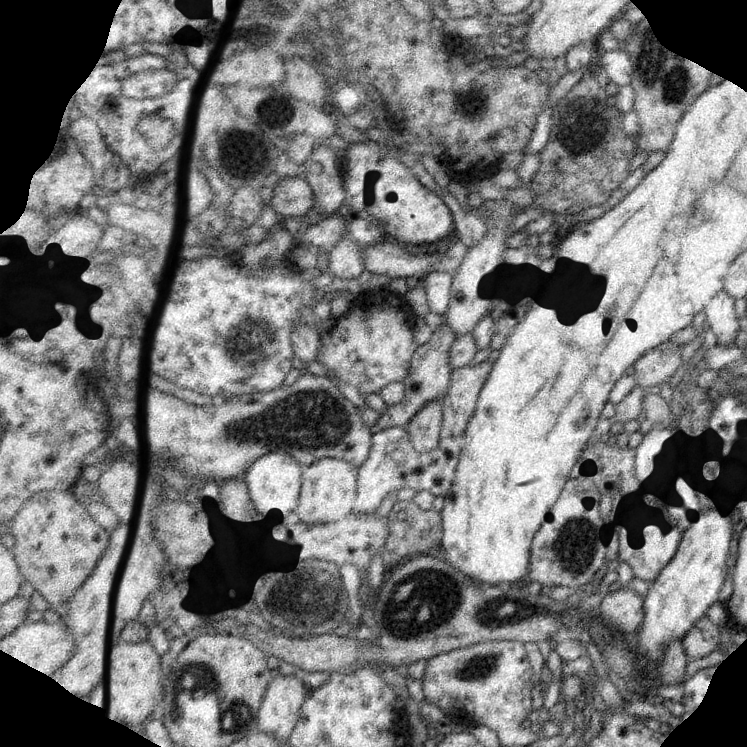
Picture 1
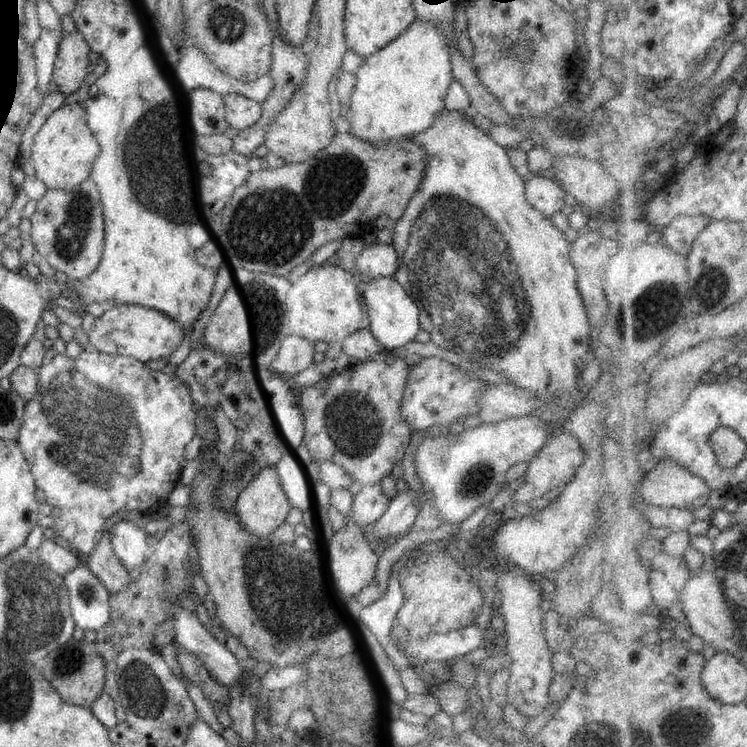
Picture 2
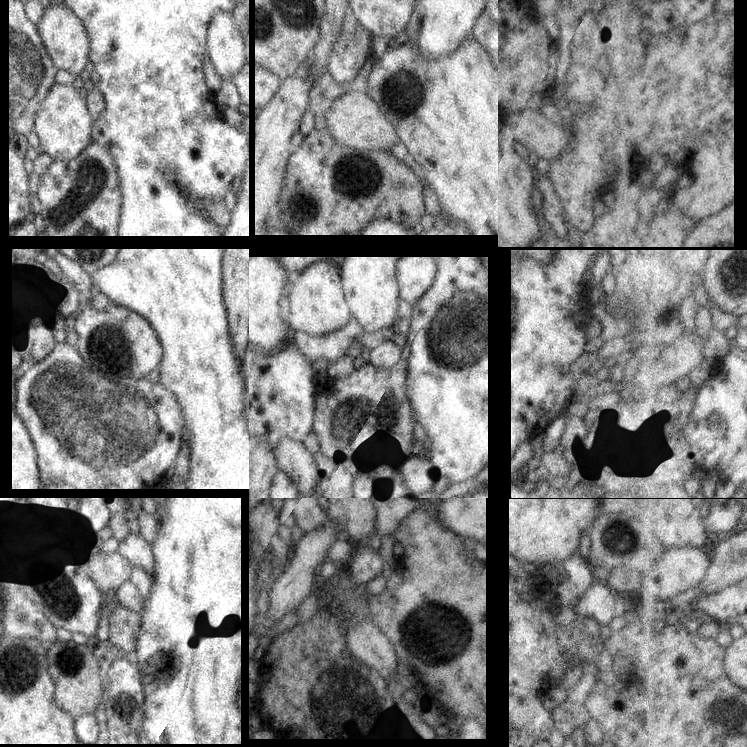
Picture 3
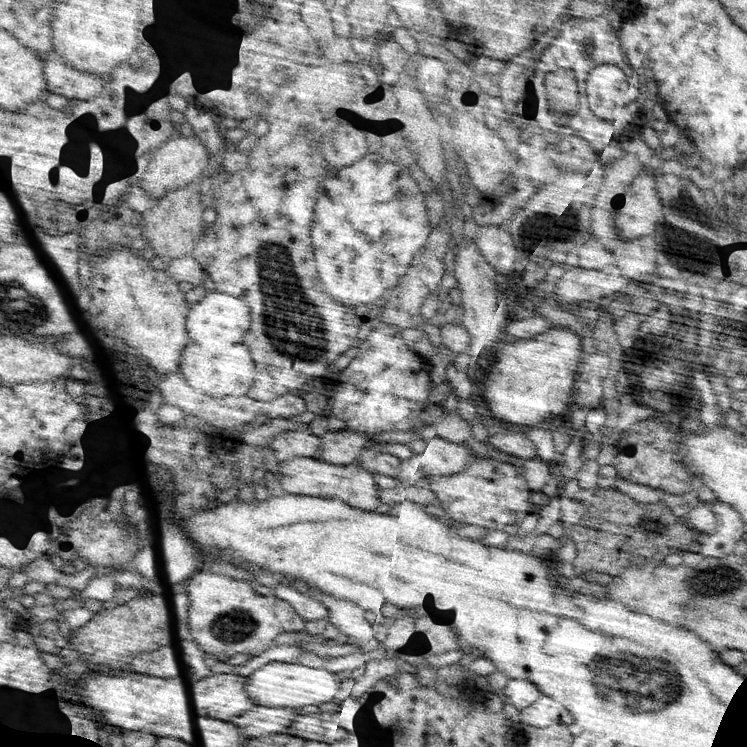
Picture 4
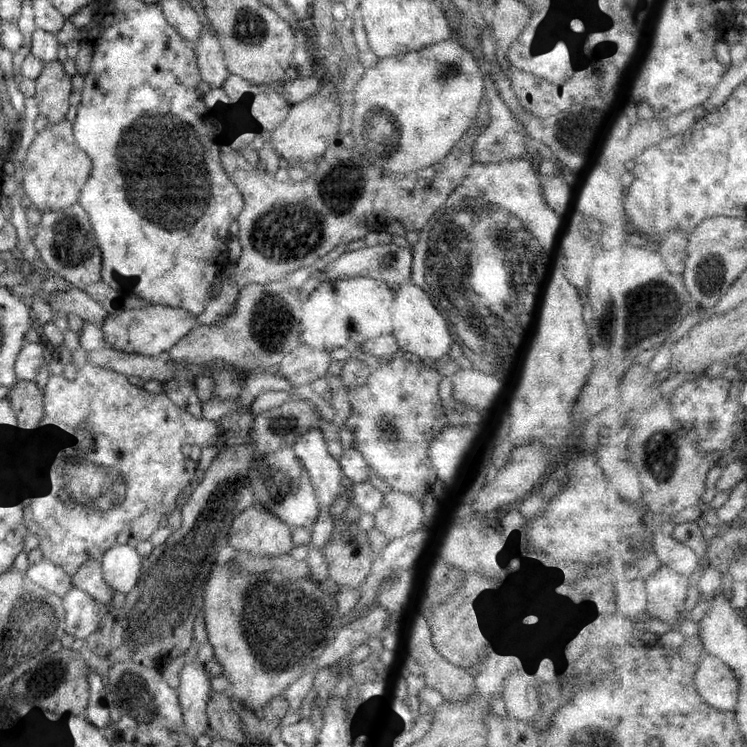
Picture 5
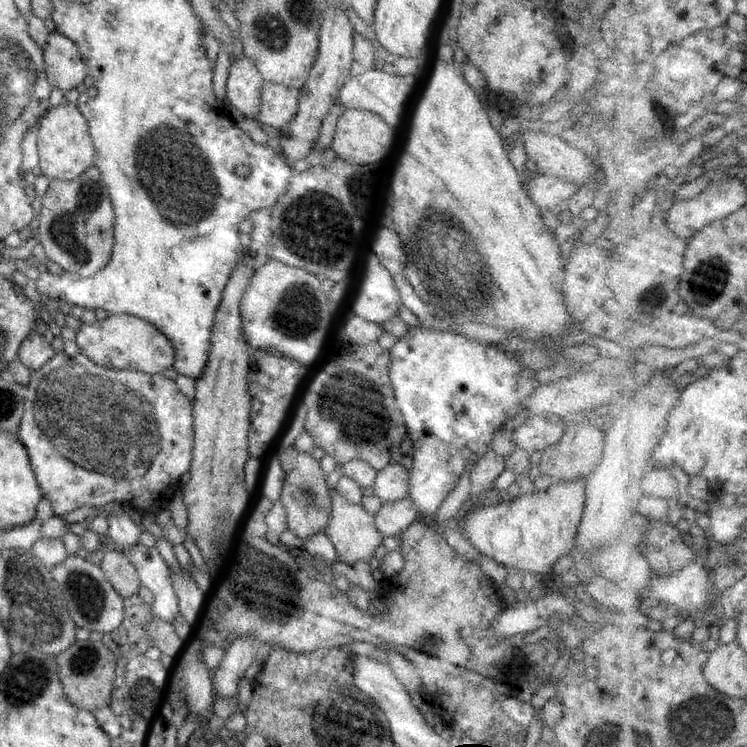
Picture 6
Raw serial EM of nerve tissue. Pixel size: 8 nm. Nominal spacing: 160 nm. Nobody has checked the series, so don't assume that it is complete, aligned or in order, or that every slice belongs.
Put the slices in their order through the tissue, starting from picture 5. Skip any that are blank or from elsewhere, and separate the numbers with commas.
5, 2, 6, 3, 1, 4

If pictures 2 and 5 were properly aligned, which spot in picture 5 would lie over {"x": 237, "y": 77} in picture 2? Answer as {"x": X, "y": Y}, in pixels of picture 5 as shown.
{"x": 264, "y": 74}

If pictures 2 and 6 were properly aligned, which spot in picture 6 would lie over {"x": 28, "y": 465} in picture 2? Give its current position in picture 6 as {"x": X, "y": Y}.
{"x": 26, "y": 473}

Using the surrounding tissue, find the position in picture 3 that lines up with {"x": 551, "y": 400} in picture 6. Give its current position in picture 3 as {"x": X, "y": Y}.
{"x": 578, "y": 395}

